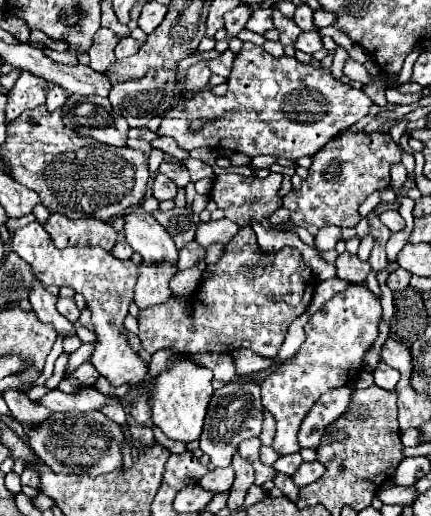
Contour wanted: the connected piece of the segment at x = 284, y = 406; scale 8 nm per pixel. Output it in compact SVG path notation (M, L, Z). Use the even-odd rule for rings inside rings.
M349 286L345 292L335 294L329 302L317 310L309 322L305 324L305 342L299 352L281 362L275 372L271 372L261 384L261 402L275 416L277 434L273 442L273 450L279 456L299 452L299 442L295 442L295 434L299 432L299 422L303 422L303 414L319 400L319 396L327 390L349 384L359 376L363 366L363 356L371 348L377 338L377 324L381 318L381 304L373 296L373 292L365 286Z

